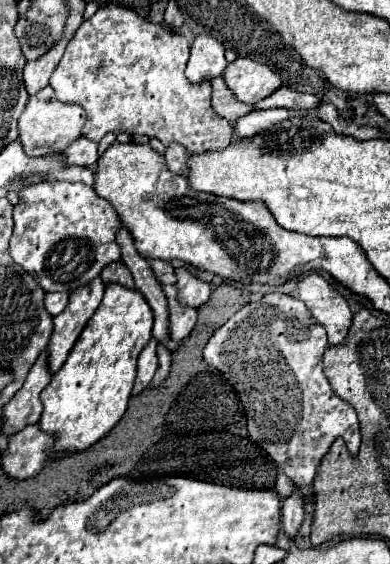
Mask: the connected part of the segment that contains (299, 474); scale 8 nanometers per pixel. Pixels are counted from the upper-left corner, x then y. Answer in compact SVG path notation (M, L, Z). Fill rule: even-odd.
M270 294L258 302L246 304L228 322L224 322L208 340L204 360L220 370L238 392L248 418L250 438L266 450L266 454L284 470L298 486L308 486L314 480L322 456L328 452L334 438L342 436L350 452L358 452L358 418L356 410L334 394L322 370L322 354L328 346L326 330L318 324L308 308L292 296Z

